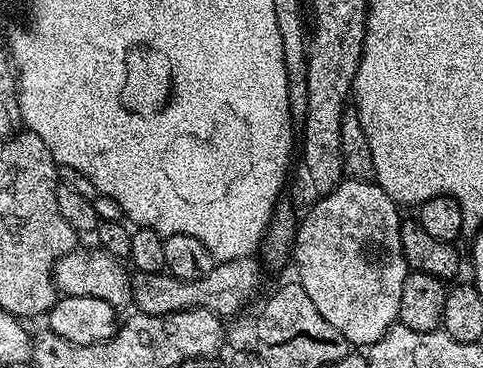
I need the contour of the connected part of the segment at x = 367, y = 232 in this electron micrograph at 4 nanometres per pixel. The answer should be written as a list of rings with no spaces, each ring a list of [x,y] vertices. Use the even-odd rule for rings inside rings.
[[[352,179],[342,180],[337,188],[333,189],[320,198],[321,201],[306,217],[300,218],[297,227],[297,240],[291,250],[292,256],[297,257],[297,273],[299,276],[299,284],[303,287],[303,291],[307,291],[307,295],[311,295],[311,303],[315,303],[315,307],[319,307],[319,315],[323,315],[323,319],[327,319],[327,323],[331,323],[331,327],[335,327],[335,331],[339,331],[339,335],[343,335],[349,340],[350,346],[368,347],[374,345],[382,335],[390,329],[391,326],[399,318],[399,299],[403,295],[403,283],[405,277],[411,272],[409,265],[405,262],[403,255],[403,247],[399,239],[399,227],[401,226],[403,217],[399,215],[399,206],[397,202],[392,201],[381,186],[373,181],[354,181]]]

